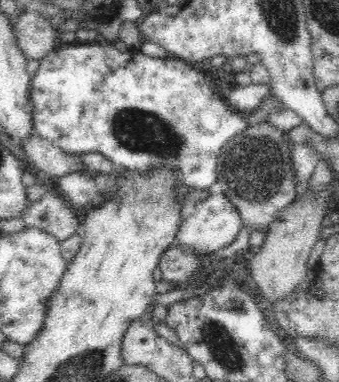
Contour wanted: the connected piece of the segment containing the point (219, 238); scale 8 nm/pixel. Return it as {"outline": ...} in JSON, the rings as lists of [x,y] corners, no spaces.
{"outline":[[[211,193],[204,201],[199,201],[193,209],[193,213],[182,221],[176,236],[177,245],[183,249],[191,249],[191,252],[199,254],[214,254],[219,248],[229,246],[242,229],[240,214],[233,203],[224,195]]]}

